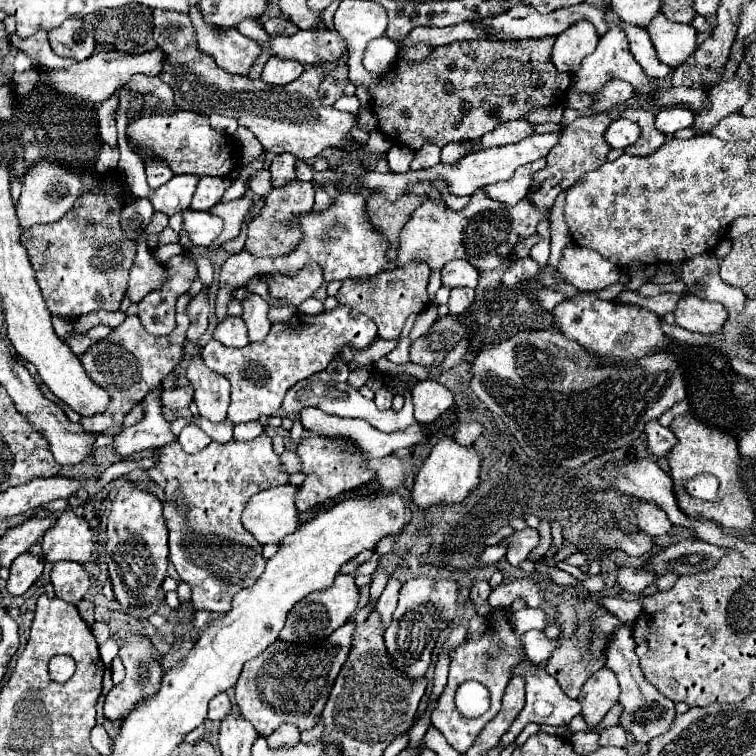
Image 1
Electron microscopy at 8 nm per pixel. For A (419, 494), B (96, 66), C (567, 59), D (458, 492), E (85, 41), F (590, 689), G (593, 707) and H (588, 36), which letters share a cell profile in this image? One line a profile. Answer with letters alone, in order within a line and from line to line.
A D
B
C H
E
F G

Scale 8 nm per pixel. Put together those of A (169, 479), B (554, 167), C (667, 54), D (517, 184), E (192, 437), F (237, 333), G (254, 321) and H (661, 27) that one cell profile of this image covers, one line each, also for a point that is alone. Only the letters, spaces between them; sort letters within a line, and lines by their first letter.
A
B
C H
D
E
F
G

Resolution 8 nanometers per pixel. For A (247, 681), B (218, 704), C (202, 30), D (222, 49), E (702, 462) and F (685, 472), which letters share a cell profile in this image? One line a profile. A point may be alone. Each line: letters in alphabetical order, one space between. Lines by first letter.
A
B
C D
E F

